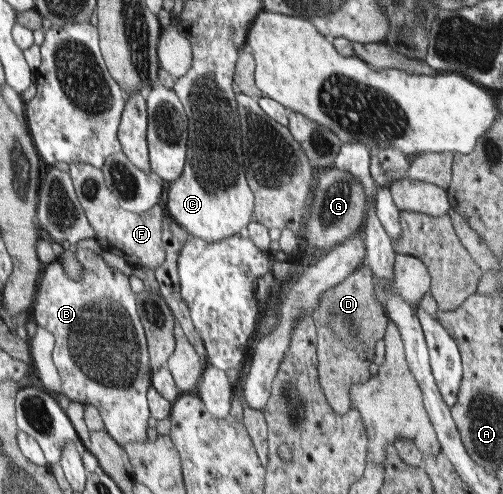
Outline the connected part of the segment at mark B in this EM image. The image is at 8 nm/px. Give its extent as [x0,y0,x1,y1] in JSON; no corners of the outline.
[30,249,153,445]

